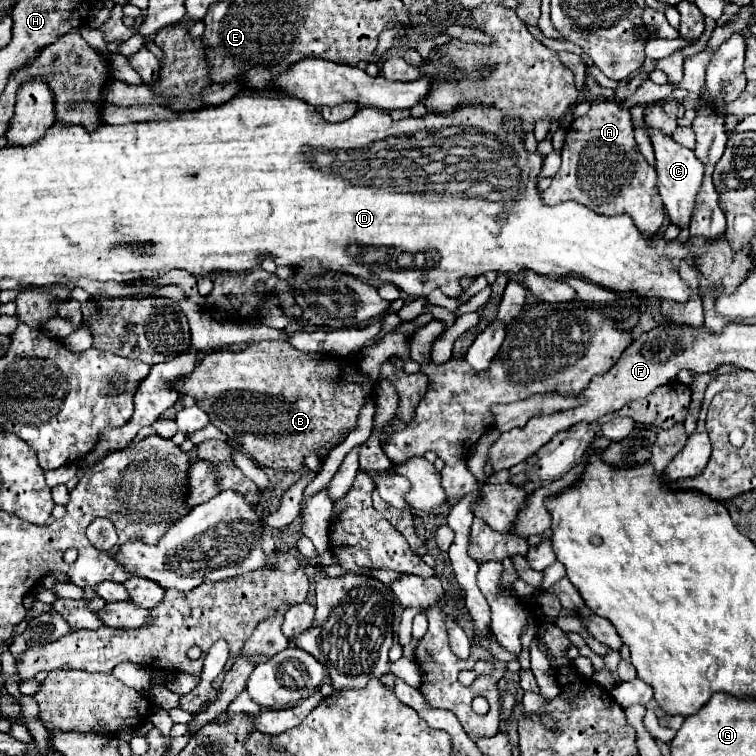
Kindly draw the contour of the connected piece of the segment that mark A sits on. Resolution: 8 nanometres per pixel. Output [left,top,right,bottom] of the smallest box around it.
[541,99,665,237]

